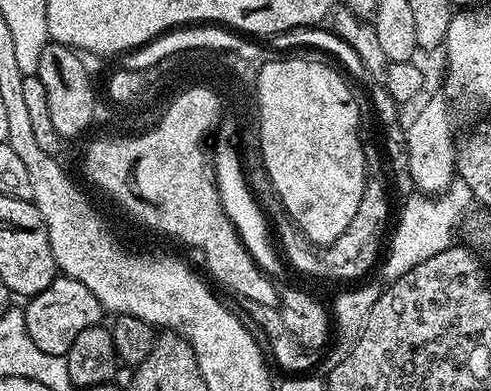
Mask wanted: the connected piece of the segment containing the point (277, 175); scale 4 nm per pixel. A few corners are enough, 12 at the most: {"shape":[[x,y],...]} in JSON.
{"shape":[[273,57],[258,145],[285,214],[323,247],[366,172],[339,69]]}

